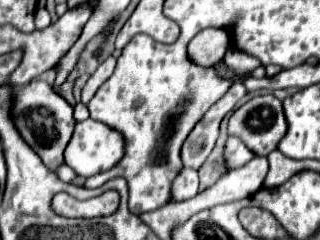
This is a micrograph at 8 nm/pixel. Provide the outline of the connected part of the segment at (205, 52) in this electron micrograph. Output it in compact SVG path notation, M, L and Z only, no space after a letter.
M208 28L200 31L189 42L187 53L195 64L211 66L224 58L228 42L230 36L223 28Z

